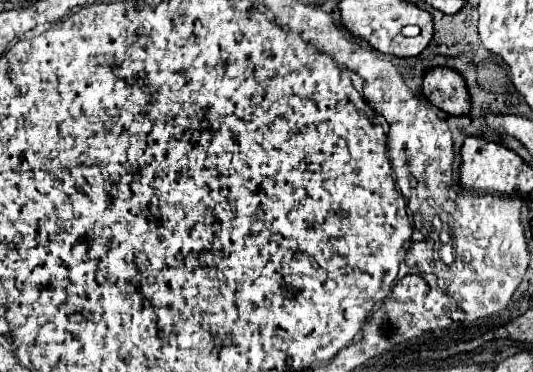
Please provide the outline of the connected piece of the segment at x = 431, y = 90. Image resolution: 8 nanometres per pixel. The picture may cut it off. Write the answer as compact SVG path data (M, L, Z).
M432 68L422 82L426 98L450 116L470 114L472 102L466 88L466 80L450 68Z

